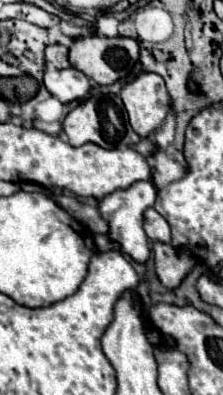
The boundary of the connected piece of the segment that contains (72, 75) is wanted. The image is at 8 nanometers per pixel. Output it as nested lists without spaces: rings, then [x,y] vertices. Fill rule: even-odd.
[[[47,67],[45,75],[43,75],[43,85],[61,103],[83,99],[91,89],[87,77],[81,71],[73,69],[73,67],[63,69],[63,71],[55,71],[55,69]]]

